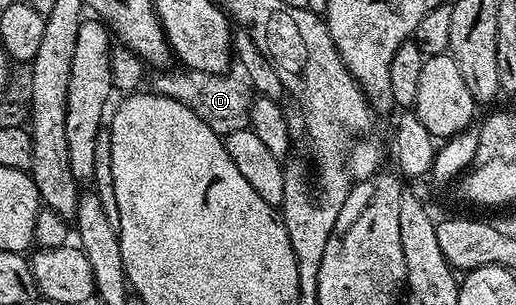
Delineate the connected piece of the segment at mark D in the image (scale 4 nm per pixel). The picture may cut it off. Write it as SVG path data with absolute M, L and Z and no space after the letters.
M193 68L180 69L181 71L164 72L156 79L153 85L154 92L159 95L169 96L173 100L187 105L219 136L230 135L249 127L251 107L255 93L248 82L242 77L235 77L233 73L223 74L203 73L202 70Z

